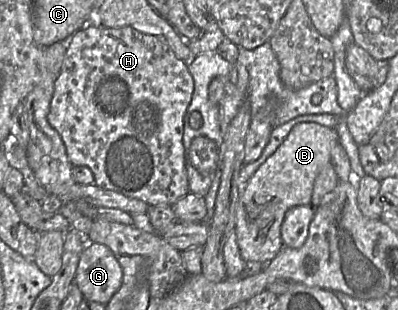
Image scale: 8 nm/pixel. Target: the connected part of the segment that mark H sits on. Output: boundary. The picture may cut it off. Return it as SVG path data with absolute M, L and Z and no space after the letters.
M87 24L71 37L67 45L61 70L55 79L54 93L47 119L52 128L60 135L70 163L74 166L88 167L93 173L96 186L141 200L149 206L172 206L189 193L182 136L184 116L192 98L193 88L194 83L188 72L187 63L175 57L162 37L145 35L132 27L105 29Z

